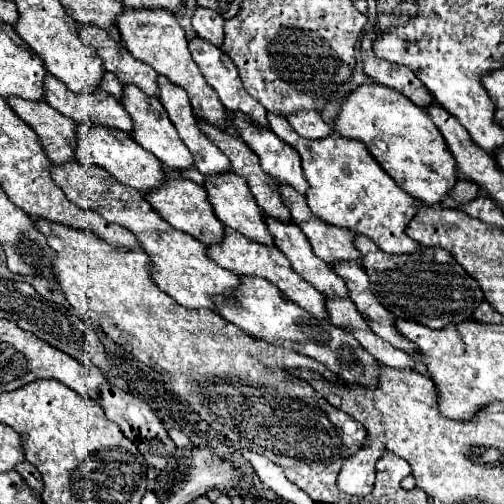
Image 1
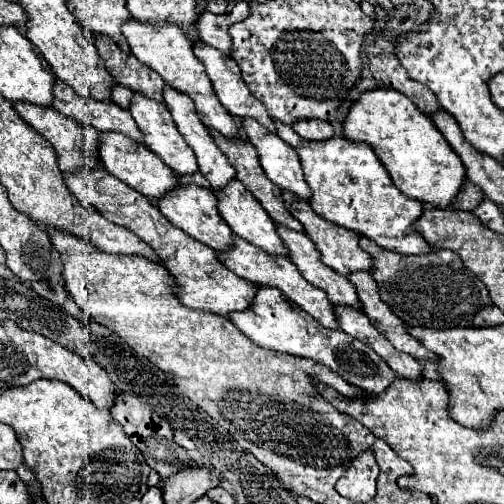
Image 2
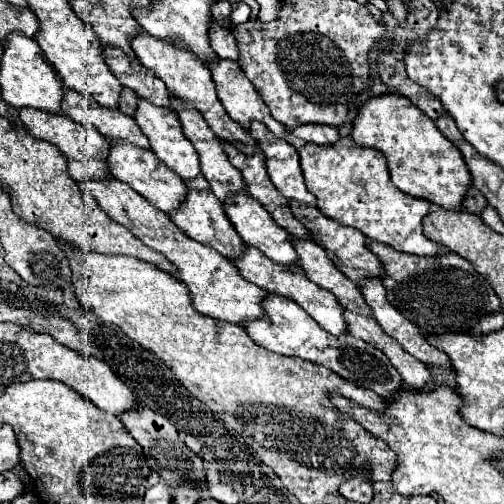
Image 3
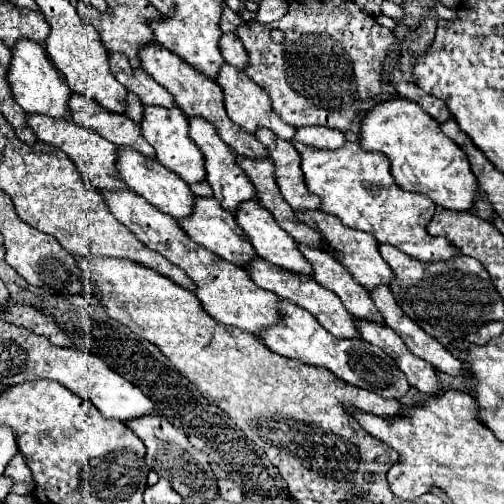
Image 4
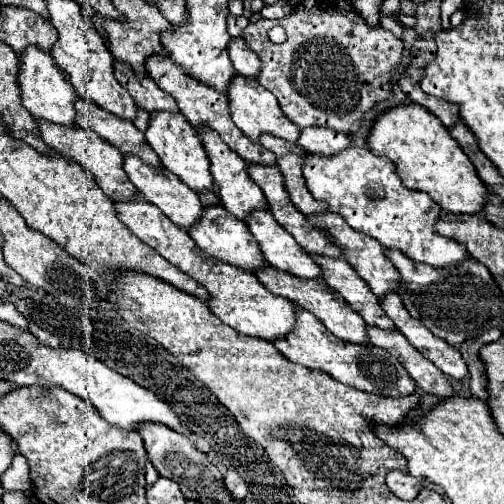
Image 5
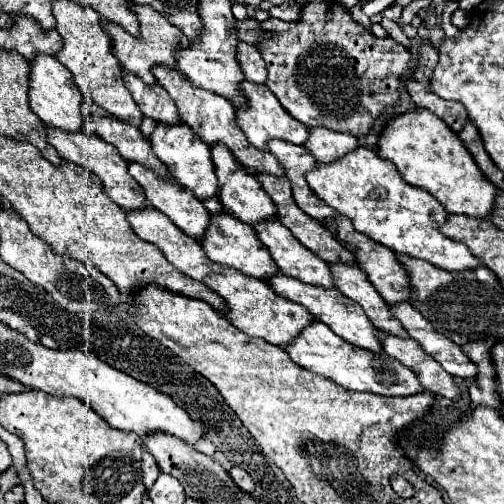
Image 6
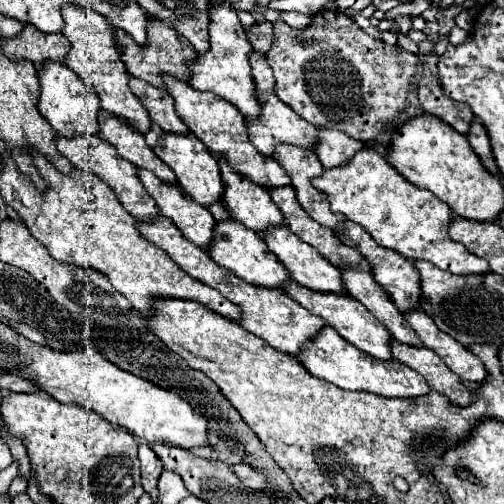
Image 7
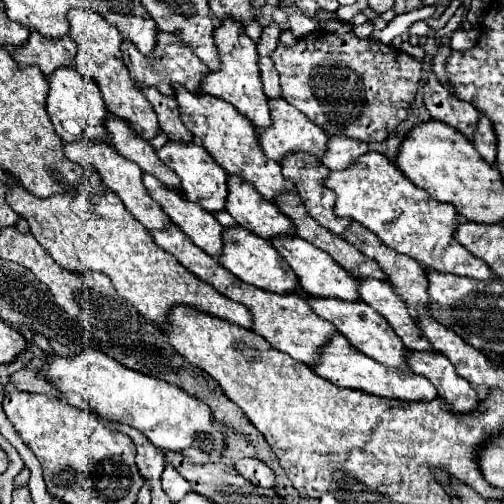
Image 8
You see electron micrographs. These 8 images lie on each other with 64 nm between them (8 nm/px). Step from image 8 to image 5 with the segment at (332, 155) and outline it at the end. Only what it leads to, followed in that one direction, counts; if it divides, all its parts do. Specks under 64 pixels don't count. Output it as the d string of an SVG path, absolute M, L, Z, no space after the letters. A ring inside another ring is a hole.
M302 128L296 144L314 154L336 154L348 148L352 142L348 136L344 136L344 132L332 132L330 128Z

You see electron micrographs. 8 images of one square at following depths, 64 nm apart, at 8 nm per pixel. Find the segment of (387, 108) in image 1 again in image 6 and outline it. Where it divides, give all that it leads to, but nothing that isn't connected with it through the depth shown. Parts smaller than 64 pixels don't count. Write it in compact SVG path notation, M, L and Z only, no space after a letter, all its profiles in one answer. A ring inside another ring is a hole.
M410 110L394 116L378 138L378 156L396 164L404 182L430 192L450 214L488 218L496 198L496 186L484 178L460 138L432 112Z

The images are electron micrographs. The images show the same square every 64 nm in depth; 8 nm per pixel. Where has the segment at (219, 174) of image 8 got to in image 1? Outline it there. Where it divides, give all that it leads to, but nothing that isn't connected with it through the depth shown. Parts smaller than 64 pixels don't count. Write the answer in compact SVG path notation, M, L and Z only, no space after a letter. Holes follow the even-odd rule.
M124 86L124 90L122 90L122 106L126 108L126 112L132 118L134 126L132 126L132 134L130 136L132 136L134 142L138 142L144 150L152 152L160 162L164 162L170 168L182 170L182 168L194 164L192 154L188 152L186 144L180 140L176 128L170 124L170 118L168 118L164 106L160 104L160 100L156 96L148 96L136 86Z

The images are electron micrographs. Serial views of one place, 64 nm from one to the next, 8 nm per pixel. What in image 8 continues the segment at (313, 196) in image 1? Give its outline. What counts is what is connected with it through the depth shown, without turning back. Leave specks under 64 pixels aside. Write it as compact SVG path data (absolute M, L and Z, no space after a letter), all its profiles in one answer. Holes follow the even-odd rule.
M366 152L346 170L330 172L324 184L336 194L336 216L346 216L360 222L384 244L388 244L388 248L394 248L396 252L418 260L426 268L434 268L440 272L476 280L496 278L488 264L484 264L484 260L472 256L452 236L458 226L458 214L454 206L438 202L430 198L422 188L416 188L386 156L378 152Z

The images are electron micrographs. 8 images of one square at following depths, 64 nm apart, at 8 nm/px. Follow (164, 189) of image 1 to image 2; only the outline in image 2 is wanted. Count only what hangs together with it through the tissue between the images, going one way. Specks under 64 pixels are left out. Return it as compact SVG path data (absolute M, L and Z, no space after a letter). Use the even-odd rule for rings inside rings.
M178 184L172 192L168 192L168 196L164 196L162 200L158 200L158 210L180 230L184 230L186 234L190 234L192 238L196 238L198 242L204 242L206 246L214 248L216 252L224 252L230 248L232 244L232 230L230 226L222 220L222 216L218 214L216 208L216 196L212 194L212 190L200 188L196 184Z

